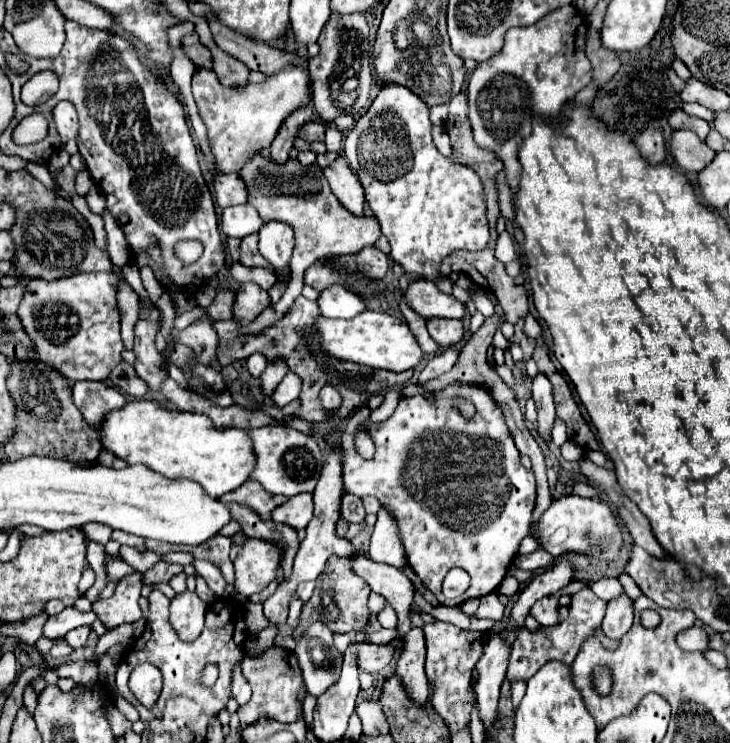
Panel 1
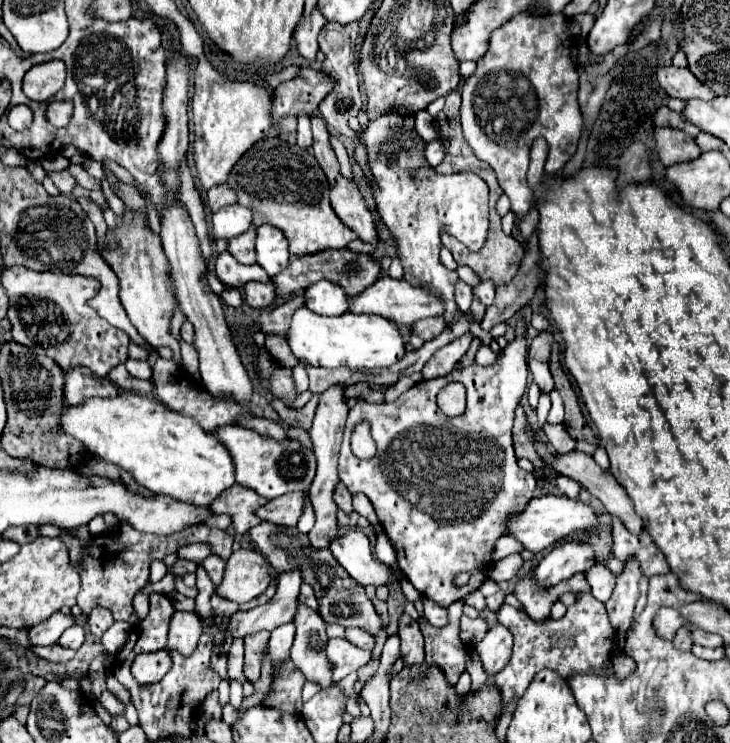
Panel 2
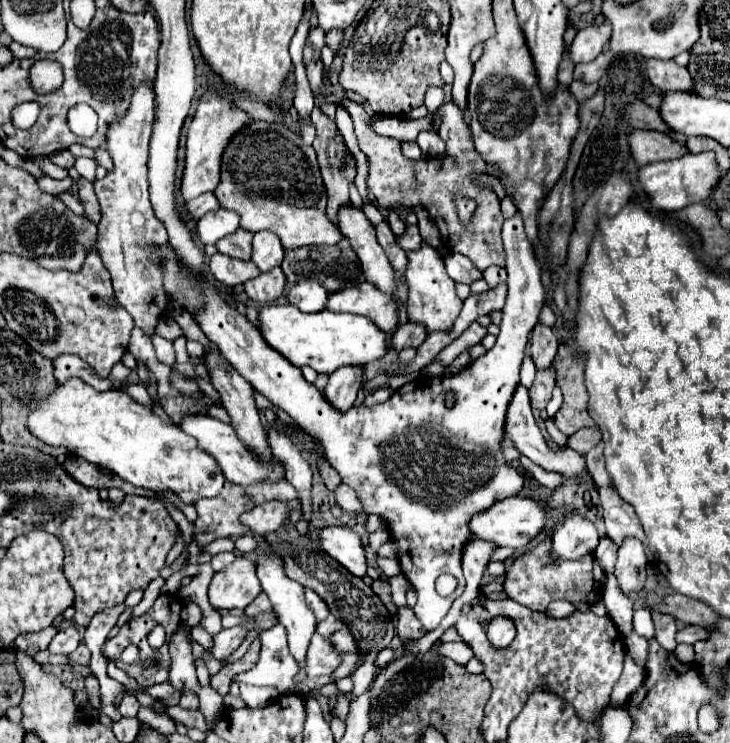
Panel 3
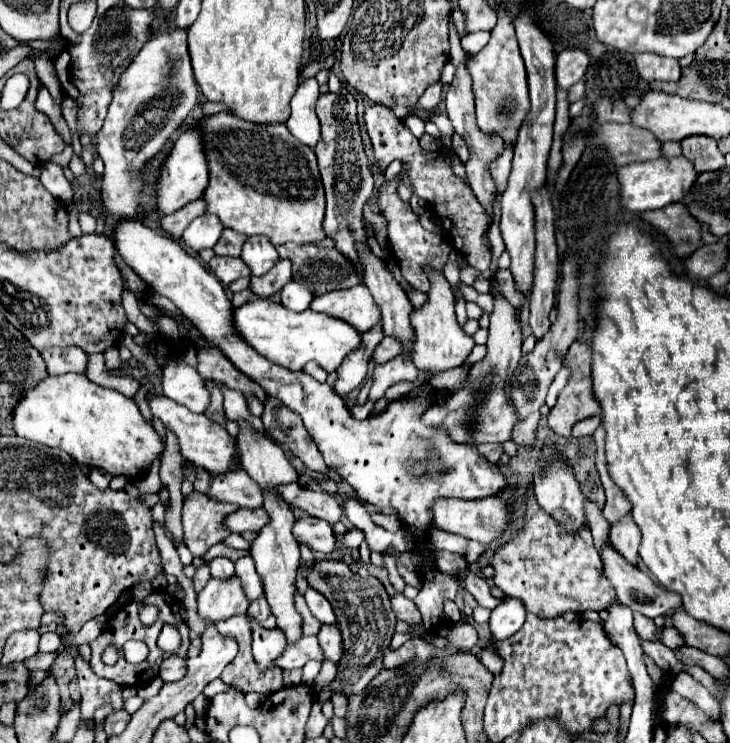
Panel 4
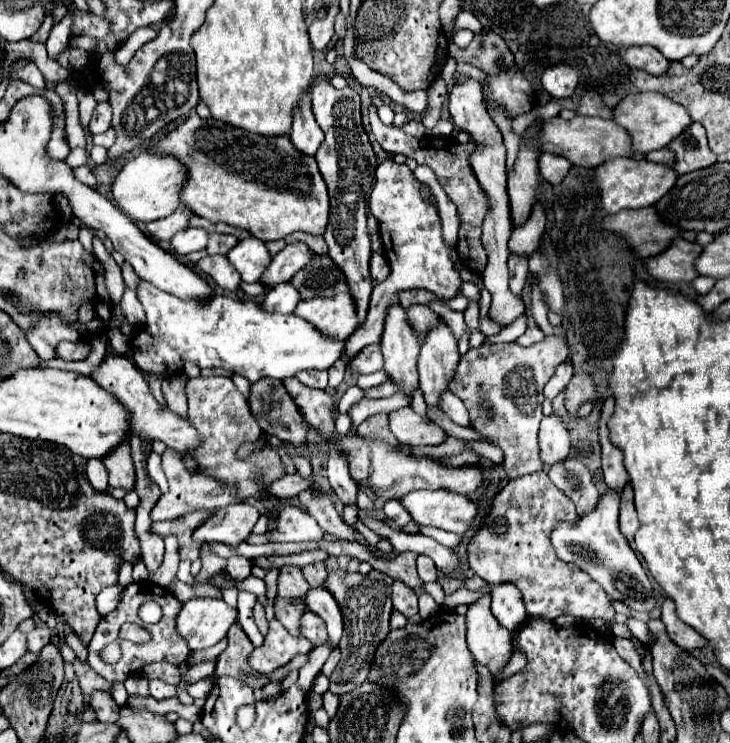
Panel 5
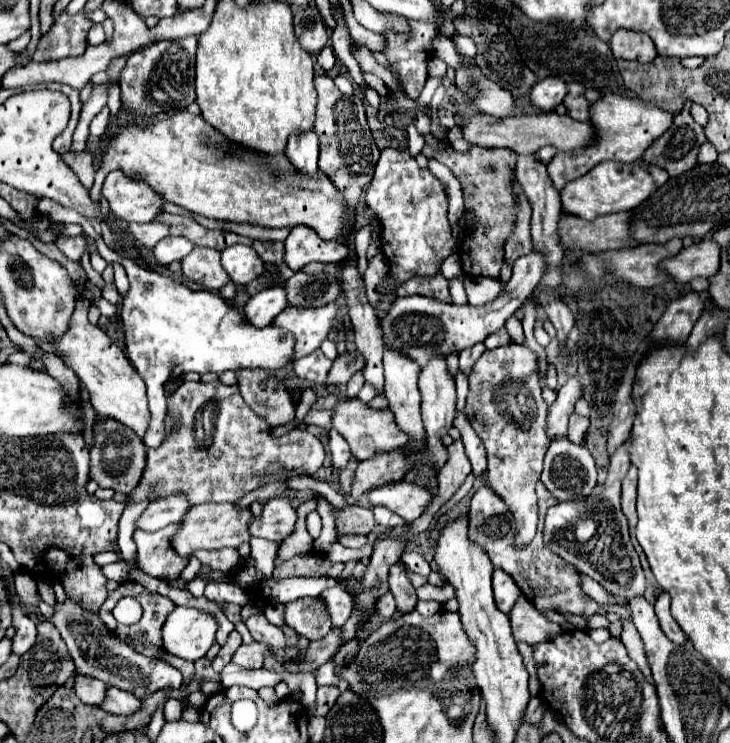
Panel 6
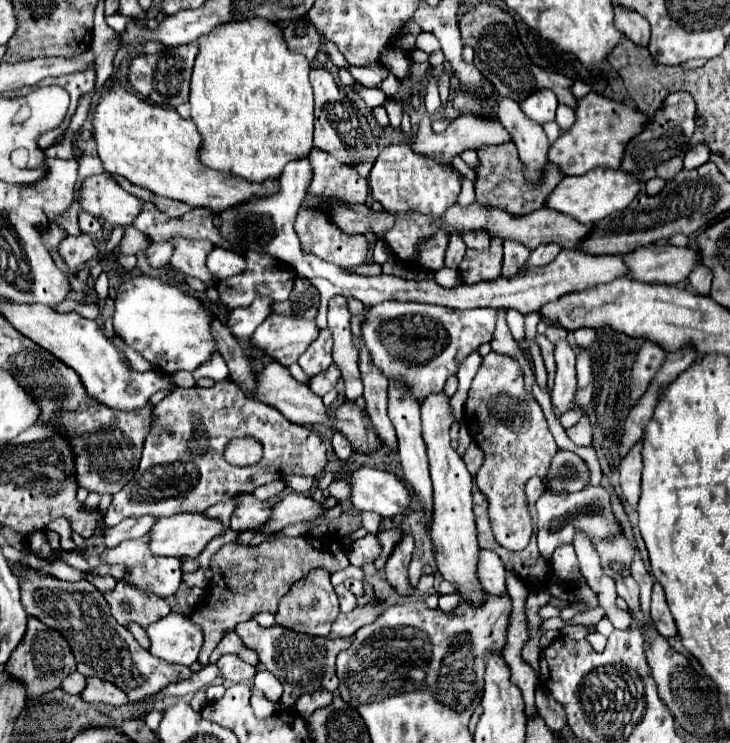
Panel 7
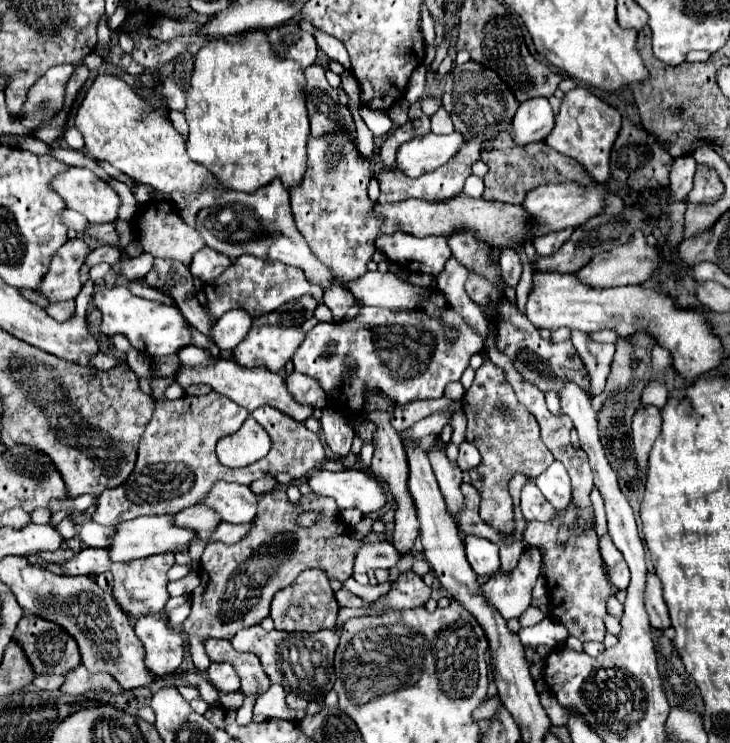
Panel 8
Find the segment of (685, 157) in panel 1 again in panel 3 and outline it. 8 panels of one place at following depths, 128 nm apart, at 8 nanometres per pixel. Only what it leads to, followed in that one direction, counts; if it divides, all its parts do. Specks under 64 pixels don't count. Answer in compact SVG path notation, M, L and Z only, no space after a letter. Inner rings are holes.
M634 130L634 134L630 134L630 148L634 160L640 166L674 160L688 154L688 148L684 144L672 140L668 134L662 134L658 130Z

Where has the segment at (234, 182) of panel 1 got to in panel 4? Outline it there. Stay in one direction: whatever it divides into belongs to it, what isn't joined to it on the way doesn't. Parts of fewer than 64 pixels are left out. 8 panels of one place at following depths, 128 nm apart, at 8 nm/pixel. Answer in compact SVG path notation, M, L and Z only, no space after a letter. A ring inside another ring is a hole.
M194 200L190 204L186 204L184 208L176 210L174 214L168 214L162 218L162 232L174 236L174 238L180 238L184 228L198 216L202 216L206 212L206 200Z

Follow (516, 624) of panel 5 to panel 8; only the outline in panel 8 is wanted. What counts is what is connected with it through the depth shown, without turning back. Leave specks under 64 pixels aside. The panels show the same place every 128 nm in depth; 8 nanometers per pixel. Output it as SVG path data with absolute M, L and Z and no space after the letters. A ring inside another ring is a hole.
M468 536L466 538L466 556L472 566L472 570L478 576L496 576L500 572L500 558L498 558L498 546L490 540Z

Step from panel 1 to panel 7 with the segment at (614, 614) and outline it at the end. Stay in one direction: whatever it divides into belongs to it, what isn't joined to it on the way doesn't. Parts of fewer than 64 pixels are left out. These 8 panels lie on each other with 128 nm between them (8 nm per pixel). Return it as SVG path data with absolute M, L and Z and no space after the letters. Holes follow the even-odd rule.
M636 444L630 450L630 456L626 456L620 462L620 494L622 500L628 502L632 508L636 508L640 498L640 476L642 476L642 454L640 444Z

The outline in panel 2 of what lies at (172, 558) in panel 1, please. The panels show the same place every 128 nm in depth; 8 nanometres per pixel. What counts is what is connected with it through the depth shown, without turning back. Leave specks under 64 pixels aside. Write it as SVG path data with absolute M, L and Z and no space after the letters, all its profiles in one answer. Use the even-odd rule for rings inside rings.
M190 544L190 546L182 546L178 550L178 558L192 560L196 564L200 564L208 554L210 554L210 546L204 546L204 544Z

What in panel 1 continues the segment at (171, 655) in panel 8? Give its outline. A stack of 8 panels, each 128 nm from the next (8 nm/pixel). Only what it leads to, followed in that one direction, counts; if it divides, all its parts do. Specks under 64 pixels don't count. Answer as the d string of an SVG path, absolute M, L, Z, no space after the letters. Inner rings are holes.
M246 538L234 562L236 592L244 598L262 592L276 578L276 570L280 568L282 552L284 548L276 542Z

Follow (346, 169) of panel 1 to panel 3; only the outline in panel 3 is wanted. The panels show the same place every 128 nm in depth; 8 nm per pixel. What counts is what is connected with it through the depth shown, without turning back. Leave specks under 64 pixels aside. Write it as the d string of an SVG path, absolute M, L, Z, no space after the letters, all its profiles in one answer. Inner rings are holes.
M352 202L344 204L338 210L338 228L352 242L352 250L358 254L362 262L362 270L366 280L376 284L382 292L396 292L396 276L394 268L388 262L382 246L376 240L376 230L372 222L366 218L362 208L356 208Z

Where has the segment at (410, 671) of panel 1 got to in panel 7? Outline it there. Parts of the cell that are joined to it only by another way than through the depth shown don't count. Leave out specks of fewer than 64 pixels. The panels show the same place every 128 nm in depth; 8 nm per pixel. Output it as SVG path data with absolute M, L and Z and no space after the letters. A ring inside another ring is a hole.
M406 532L386 562L386 580L400 596L412 594L412 586L408 580L408 564L412 560L412 550L414 550L414 540L410 532Z

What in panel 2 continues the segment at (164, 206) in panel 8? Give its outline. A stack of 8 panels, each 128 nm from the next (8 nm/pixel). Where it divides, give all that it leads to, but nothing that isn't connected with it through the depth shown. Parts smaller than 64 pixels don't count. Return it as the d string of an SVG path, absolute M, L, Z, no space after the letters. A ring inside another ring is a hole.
M222 252L216 260L216 276L230 288L242 288L246 282L258 280L258 282L268 282L270 276L258 266L244 266L234 260L232 254Z

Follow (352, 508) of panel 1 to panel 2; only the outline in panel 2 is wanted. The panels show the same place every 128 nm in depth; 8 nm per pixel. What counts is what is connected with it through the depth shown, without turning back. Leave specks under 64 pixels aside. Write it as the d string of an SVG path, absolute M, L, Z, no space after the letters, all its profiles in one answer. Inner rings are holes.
M338 484L336 492L334 492L334 498L336 498L336 504L340 506L342 512L346 512L346 514L352 514L354 512L352 510L352 494L342 484Z

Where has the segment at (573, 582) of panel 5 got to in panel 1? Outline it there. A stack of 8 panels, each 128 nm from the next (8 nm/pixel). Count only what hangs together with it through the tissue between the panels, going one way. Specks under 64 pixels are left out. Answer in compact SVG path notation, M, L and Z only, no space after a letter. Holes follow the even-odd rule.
M552 594L550 598L542 598L532 606L532 616L542 626L554 626L558 624L558 594Z

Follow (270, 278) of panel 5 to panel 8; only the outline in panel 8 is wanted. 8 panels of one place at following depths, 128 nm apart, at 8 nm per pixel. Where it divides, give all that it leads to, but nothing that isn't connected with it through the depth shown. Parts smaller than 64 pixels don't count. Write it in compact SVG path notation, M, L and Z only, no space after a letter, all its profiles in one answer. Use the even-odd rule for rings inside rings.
M348 134L310 136L308 140L308 168L298 188L292 188L292 212L300 234L306 238L312 252L332 270L336 284L324 294L324 304L334 314L334 324L346 320L348 310L358 300L340 284L356 280L366 274L366 264L376 252L374 240L382 220L374 214L374 204L368 198L368 184L372 172L370 162L364 160Z

